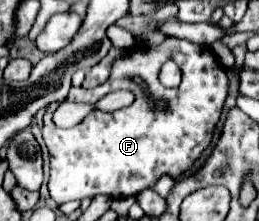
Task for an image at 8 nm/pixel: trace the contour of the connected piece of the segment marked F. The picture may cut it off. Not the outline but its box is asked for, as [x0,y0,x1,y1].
[43,36,229,204]

